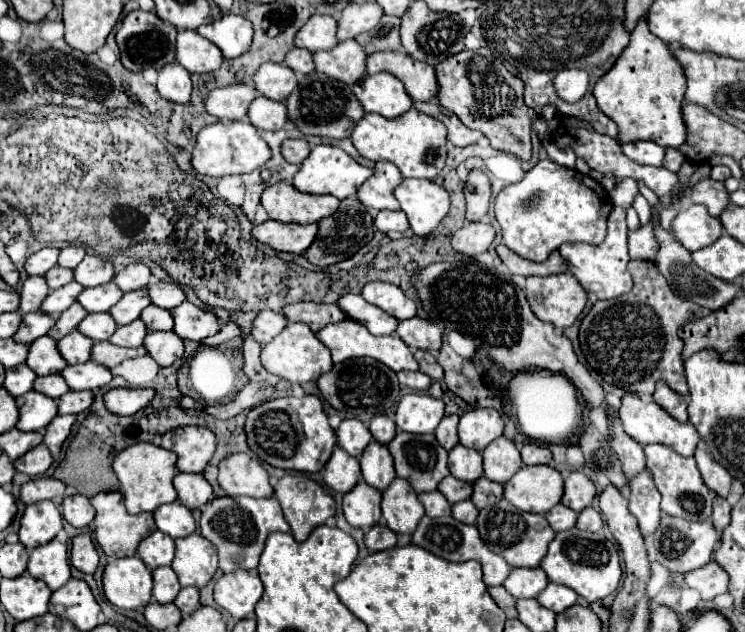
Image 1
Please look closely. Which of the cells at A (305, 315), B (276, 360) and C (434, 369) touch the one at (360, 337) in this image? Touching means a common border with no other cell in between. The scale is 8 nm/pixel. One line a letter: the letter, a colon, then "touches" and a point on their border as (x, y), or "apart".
A: touches (328, 324)
B: touches (325, 346)
C: touches (415, 359)

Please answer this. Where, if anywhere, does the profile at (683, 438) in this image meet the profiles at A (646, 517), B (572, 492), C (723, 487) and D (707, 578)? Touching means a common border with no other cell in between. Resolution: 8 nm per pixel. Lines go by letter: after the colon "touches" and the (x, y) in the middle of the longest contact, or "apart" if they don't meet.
A: apart
B: apart
C: touches (695, 447)
D: apart

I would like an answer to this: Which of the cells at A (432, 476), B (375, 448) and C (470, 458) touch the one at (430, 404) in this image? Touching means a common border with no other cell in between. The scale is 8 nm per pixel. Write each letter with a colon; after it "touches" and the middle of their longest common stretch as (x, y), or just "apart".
A: touches (417, 433)
B: apart
C: apart

